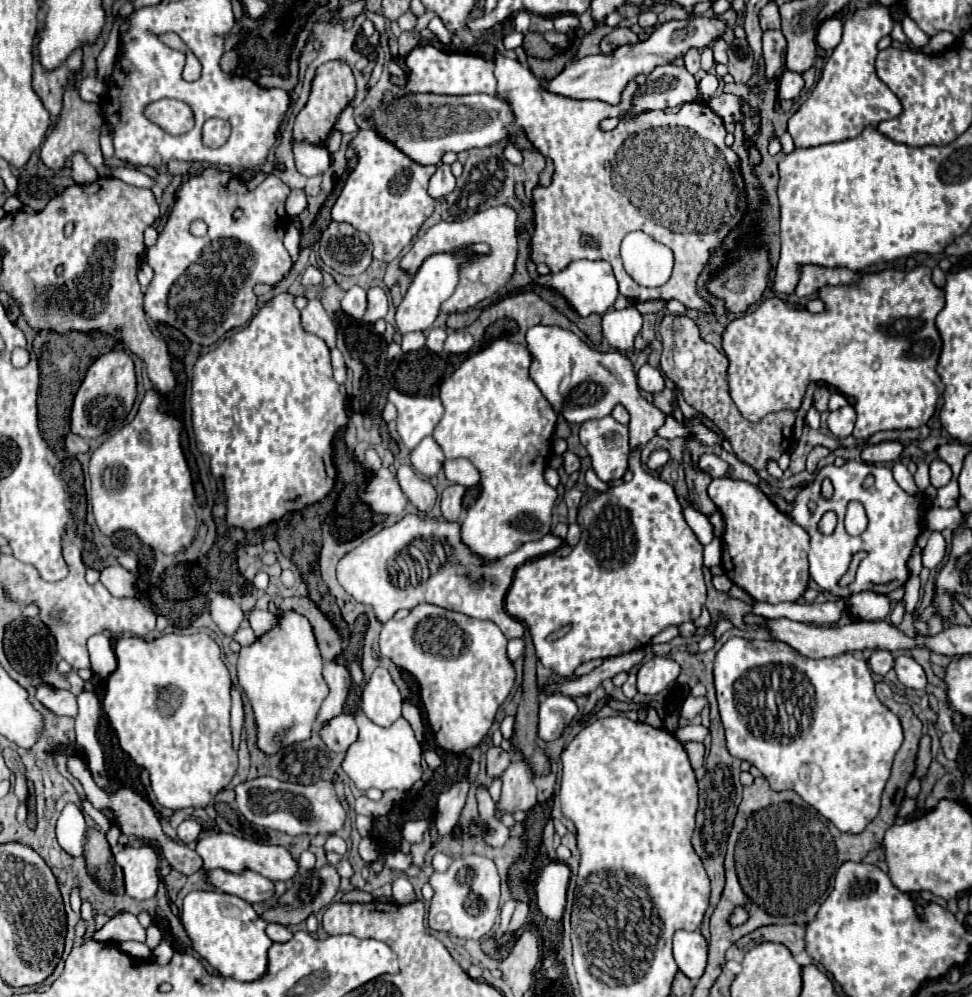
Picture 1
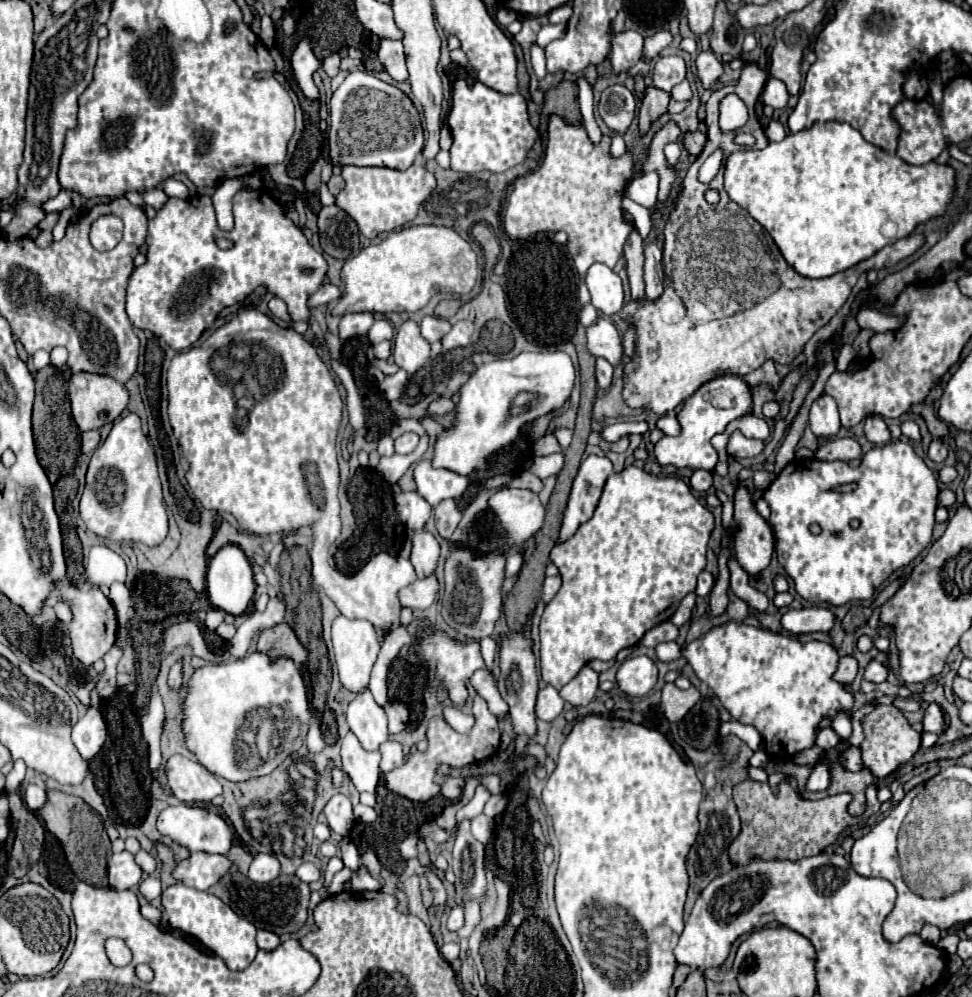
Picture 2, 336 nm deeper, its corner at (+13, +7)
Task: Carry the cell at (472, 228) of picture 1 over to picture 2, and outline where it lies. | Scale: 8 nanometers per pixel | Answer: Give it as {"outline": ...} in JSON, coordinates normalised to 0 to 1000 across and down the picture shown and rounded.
{"outline":[[[422,227],[399,235],[393,243],[374,249],[368,257],[356,261],[352,281],[356,285],[352,299],[342,309],[344,317],[358,313],[428,313],[440,305],[447,295],[481,295],[492,281],[492,257],[471,233],[461,227]]]}

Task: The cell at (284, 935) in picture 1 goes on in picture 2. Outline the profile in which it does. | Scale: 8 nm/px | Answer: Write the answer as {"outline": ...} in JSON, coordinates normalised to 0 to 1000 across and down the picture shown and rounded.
{"outline":[[[265,933],[263,945],[265,945],[265,951],[270,953],[282,953],[288,947],[288,941],[276,933]]]}

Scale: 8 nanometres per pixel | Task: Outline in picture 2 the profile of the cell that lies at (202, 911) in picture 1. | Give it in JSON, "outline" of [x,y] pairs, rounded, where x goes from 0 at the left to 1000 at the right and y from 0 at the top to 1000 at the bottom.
{"outline":[[[179,887],[167,895],[167,909],[169,915],[173,917],[173,925],[177,931],[183,931],[204,941],[212,951],[216,951],[222,959],[226,959],[237,973],[251,973],[261,963],[265,955],[263,931],[255,923],[247,921],[226,901],[189,887]]]}

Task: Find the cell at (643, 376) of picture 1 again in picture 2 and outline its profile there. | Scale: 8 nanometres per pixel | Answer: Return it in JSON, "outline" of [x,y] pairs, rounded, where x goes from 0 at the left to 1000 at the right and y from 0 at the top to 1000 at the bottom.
{"outline":[[[615,319],[615,323],[611,327],[603,329],[603,335],[605,335],[605,351],[613,359],[621,359],[630,367],[640,365],[640,359],[642,359],[640,339],[628,321]]]}

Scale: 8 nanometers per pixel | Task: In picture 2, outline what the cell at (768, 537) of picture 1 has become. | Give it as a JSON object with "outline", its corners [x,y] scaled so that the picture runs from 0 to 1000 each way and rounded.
{"outline":[[[714,471],[710,479],[710,487],[718,493],[726,493],[733,487],[733,473],[728,471]]]}

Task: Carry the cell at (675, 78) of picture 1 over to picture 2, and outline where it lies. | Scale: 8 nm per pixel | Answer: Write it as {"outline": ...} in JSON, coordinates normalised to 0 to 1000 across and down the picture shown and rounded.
{"outline":[[[642,84],[626,86],[617,96],[615,112],[621,120],[621,124],[634,134],[634,138],[632,138],[634,144],[630,146],[630,156],[638,156],[644,148],[640,136],[646,130],[646,126],[650,124],[652,112],[654,112],[652,92],[646,90]]]}

